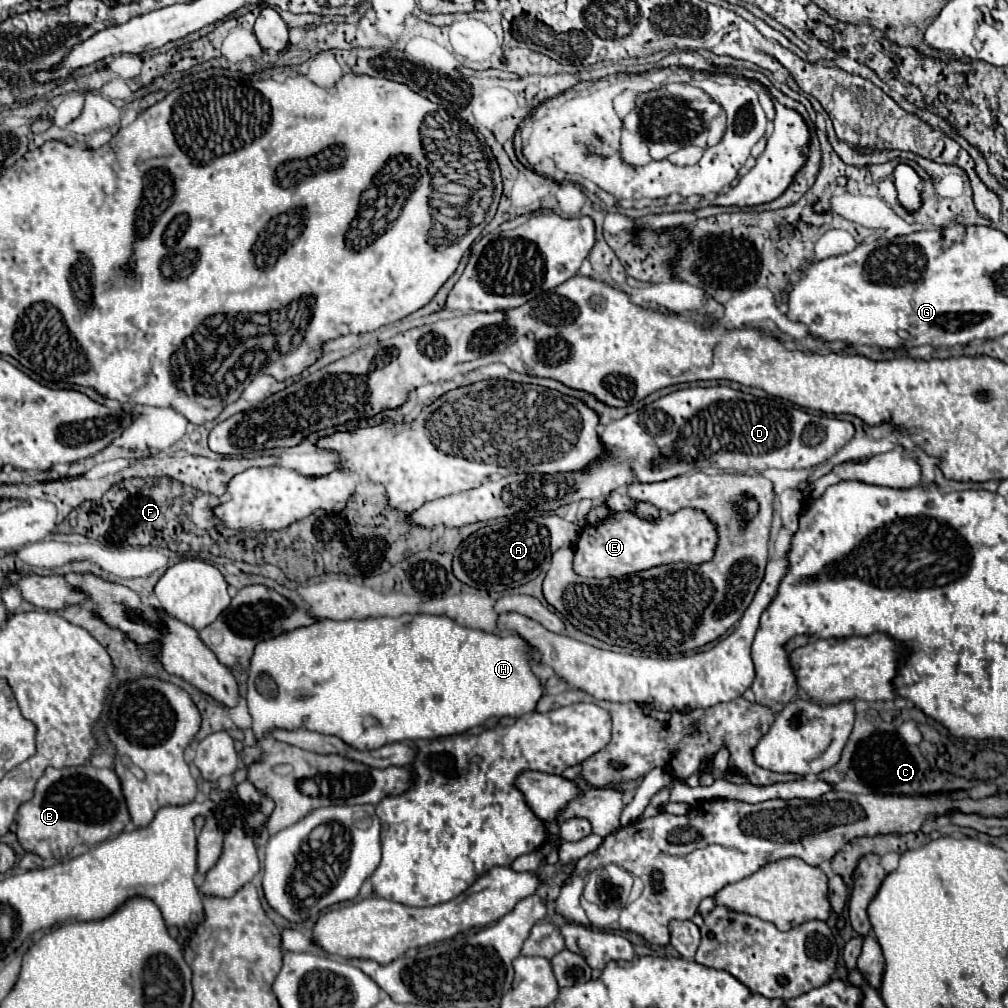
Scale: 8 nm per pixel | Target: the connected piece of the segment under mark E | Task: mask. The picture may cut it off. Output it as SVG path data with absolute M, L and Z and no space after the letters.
M682 509L678 513L662 513L656 521L646 521L630 511L612 513L598 525L582 529L574 547L574 571L582 577L622 577L656 565L688 561L704 563L714 557L716 527L702 511Z

